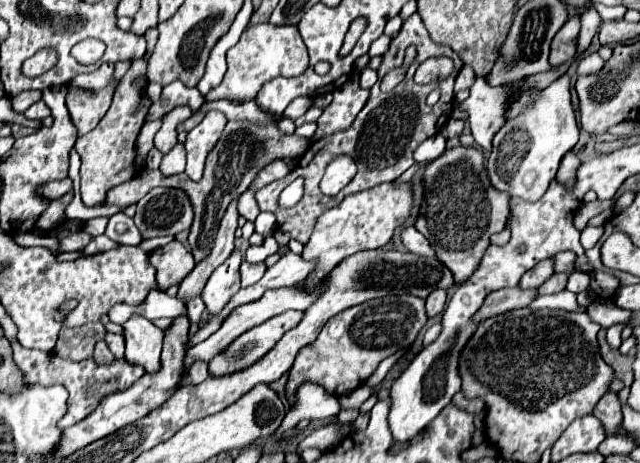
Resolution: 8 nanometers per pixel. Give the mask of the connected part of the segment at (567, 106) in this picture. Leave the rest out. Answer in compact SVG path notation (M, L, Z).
M563 74L541 94L537 94L535 104L527 108L523 116L507 120L505 126L495 134L493 152L487 162L493 188L509 192L513 198L529 202L539 200L549 188L551 180L555 178L563 156L575 146L577 140L579 140L579 128L571 106L569 76Z

